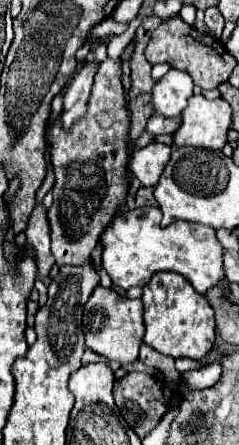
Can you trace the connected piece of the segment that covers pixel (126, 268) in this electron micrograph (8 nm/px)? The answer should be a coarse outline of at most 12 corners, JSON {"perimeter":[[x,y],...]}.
{"perimeter":[[133,208],[103,232],[113,284],[183,274],[199,294],[223,278],[223,250],[203,224],[161,226]]}

